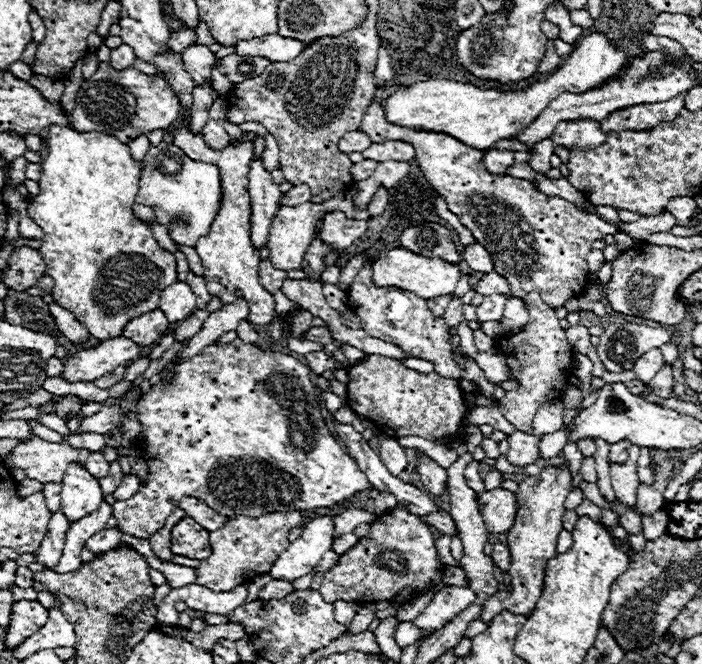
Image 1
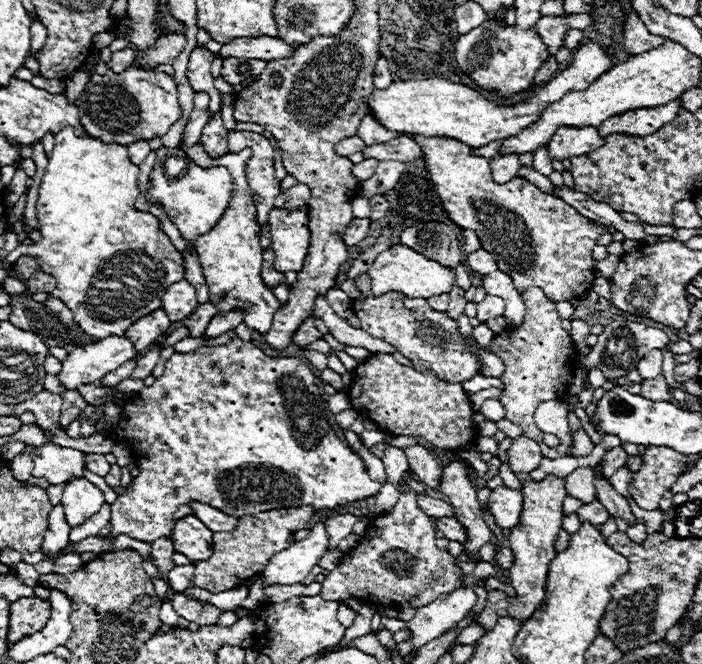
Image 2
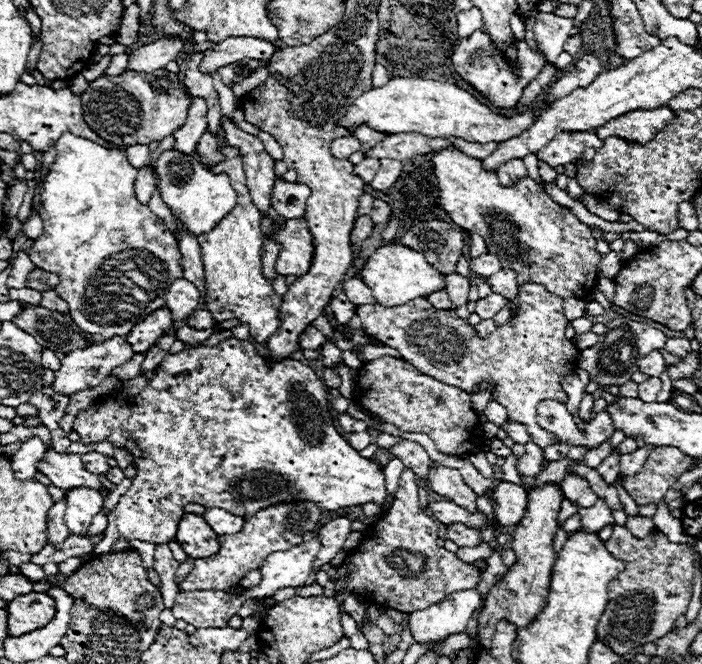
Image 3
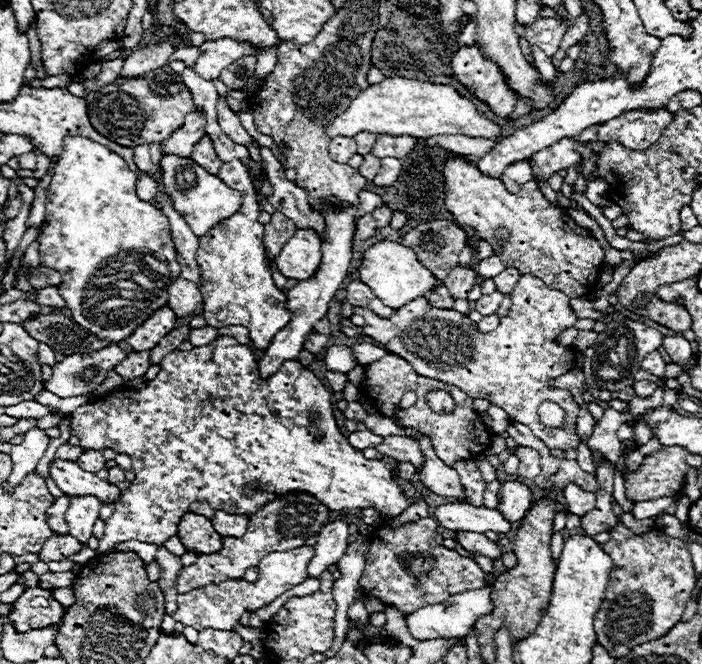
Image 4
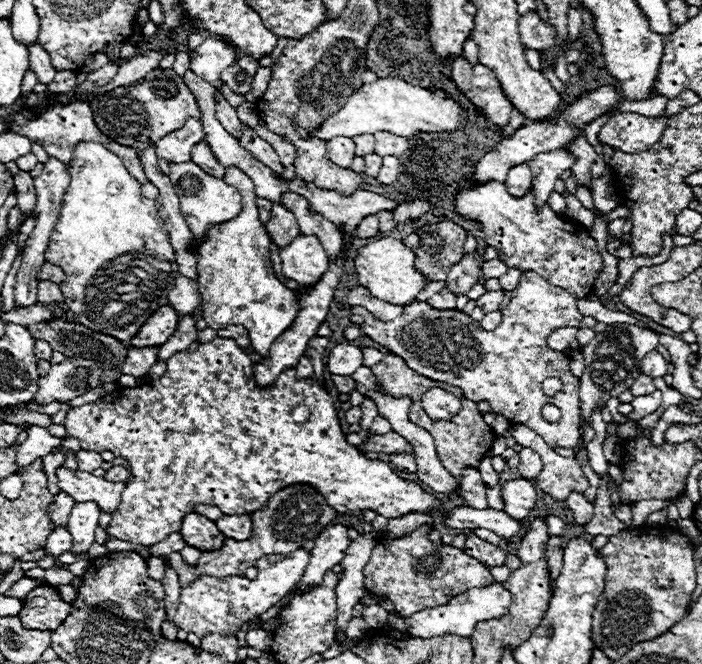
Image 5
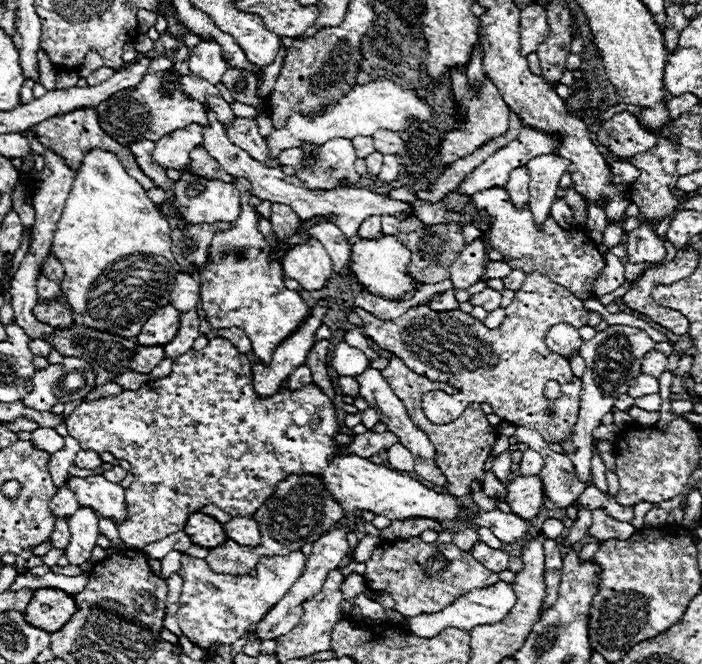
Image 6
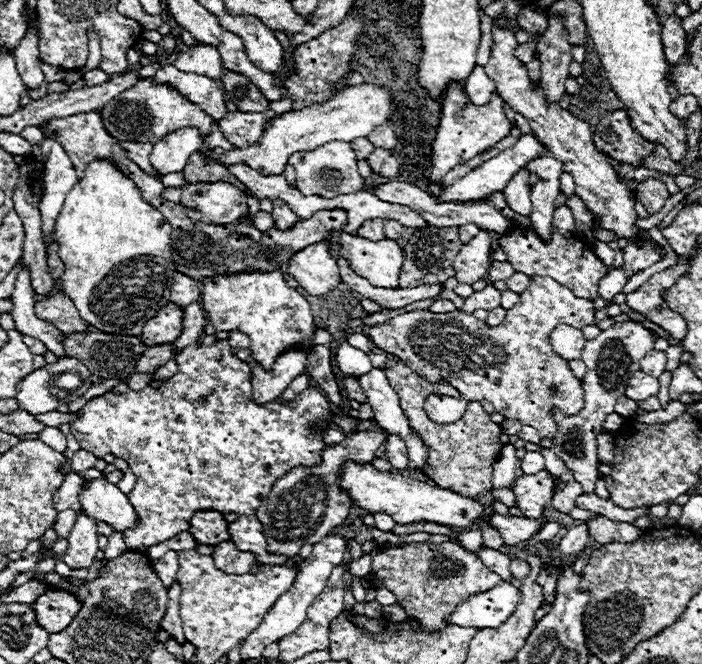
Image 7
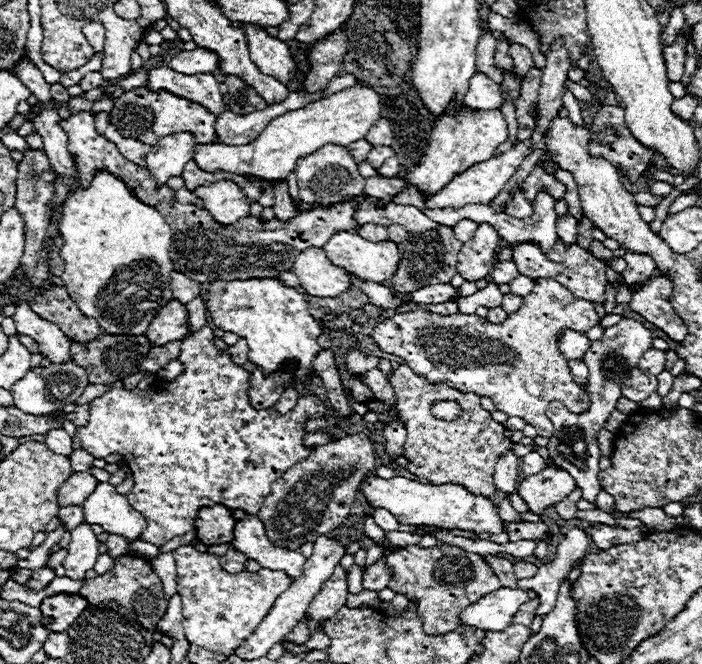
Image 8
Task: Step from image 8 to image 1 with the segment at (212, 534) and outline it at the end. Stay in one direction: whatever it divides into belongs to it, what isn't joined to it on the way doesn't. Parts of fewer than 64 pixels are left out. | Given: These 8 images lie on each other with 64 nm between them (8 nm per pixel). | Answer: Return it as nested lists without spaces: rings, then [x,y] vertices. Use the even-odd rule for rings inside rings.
[[[186,516],[172,528],[172,552],[192,560],[208,558],[212,554],[208,530],[204,530],[196,520]]]

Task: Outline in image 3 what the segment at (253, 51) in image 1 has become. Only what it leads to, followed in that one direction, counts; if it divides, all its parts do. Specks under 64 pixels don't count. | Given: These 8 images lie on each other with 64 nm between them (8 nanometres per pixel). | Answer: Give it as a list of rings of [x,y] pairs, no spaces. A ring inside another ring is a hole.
[[[226,38],[218,42],[214,48],[204,50],[204,58],[200,62],[200,72],[214,74],[222,66],[232,64],[242,58],[270,60],[276,52],[276,46],[258,38]]]

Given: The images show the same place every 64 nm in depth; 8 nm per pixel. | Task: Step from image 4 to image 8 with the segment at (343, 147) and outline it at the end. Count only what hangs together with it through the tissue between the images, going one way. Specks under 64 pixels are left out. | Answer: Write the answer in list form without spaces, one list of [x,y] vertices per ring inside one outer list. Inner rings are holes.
[[[326,144],[324,148],[320,148],[320,152],[314,152],[312,156],[300,160],[300,164],[296,166],[296,178],[300,200],[306,204],[332,206],[344,202],[344,198],[348,196],[364,194],[364,178],[358,174],[356,162],[352,160],[348,148],[340,148],[336,144]]]

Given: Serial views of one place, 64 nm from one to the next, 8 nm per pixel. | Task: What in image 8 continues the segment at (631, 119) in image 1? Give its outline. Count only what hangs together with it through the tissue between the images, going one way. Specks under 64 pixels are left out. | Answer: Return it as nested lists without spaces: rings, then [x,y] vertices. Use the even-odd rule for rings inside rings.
[[[602,106],[598,110],[598,114],[594,116],[592,124],[588,126],[590,130],[590,154],[592,156],[600,156],[604,160],[610,160],[610,164],[614,164],[616,168],[620,168],[626,176],[626,180],[630,184],[636,184],[644,172],[648,172],[652,168],[652,158],[654,152],[650,148],[644,148],[628,130],[626,122],[624,122],[624,108],[618,106]]]

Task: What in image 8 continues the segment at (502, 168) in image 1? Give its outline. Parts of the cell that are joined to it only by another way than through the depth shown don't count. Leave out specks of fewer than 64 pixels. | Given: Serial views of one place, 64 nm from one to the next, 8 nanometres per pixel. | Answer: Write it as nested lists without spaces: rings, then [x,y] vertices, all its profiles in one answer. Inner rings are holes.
[[[516,192],[516,196],[508,202],[508,208],[506,208],[506,214],[512,216],[512,218],[528,218],[532,214],[532,204],[524,198],[524,192]]]

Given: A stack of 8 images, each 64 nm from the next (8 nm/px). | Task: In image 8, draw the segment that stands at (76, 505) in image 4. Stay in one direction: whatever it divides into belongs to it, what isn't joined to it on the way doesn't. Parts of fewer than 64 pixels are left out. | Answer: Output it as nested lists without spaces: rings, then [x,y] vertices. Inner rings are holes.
[[[84,522],[72,530],[68,556],[62,564],[66,568],[66,576],[72,580],[86,580],[86,572],[94,568],[98,556],[96,534],[90,530],[90,524]]]

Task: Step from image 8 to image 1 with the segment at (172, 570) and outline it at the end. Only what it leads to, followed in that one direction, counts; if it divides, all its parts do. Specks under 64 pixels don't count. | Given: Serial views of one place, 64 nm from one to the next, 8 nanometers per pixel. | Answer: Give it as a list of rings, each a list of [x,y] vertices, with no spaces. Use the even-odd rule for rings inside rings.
[[[302,510],[292,512],[268,512],[258,518],[248,516],[236,516],[230,518],[230,522],[210,532],[210,544],[212,544],[212,556],[206,560],[200,560],[196,568],[196,584],[210,588],[212,592],[230,592],[234,586],[240,584],[240,580],[248,582],[264,572],[270,570],[276,556],[288,548],[288,532],[292,528],[304,526],[304,514]]]

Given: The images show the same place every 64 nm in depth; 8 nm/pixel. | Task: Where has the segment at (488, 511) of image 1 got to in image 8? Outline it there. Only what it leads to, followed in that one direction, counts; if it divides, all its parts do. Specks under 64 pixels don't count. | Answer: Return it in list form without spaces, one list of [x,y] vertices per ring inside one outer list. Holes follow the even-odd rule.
[[[544,468],[544,472],[524,478],[518,484],[518,494],[534,514],[542,514],[548,506],[564,500],[576,488],[574,478],[558,468]]]

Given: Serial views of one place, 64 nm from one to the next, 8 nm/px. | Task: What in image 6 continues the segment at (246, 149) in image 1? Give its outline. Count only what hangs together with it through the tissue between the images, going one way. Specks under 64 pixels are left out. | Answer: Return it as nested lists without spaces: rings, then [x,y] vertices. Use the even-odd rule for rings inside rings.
[[[234,178],[234,186],[240,188],[244,196],[240,220],[232,222],[232,228],[218,232],[212,242],[210,264],[200,272],[200,304],[206,312],[206,320],[212,328],[232,328],[238,326],[252,340],[252,352],[262,362],[268,364],[276,346],[292,336],[302,320],[308,316],[306,300],[284,286],[282,266],[278,262],[268,262],[268,242],[258,230],[258,212],[248,204],[252,196],[250,184],[246,180]],[[248,248],[246,258],[236,258],[236,250]]]

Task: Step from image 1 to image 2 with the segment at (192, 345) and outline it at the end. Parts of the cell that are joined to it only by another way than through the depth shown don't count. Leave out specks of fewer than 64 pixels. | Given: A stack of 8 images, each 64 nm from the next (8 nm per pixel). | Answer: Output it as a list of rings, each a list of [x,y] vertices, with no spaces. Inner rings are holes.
[[[230,312],[228,316],[214,316],[204,332],[204,336],[218,336],[228,330],[234,330],[240,322],[244,322],[244,312]]]

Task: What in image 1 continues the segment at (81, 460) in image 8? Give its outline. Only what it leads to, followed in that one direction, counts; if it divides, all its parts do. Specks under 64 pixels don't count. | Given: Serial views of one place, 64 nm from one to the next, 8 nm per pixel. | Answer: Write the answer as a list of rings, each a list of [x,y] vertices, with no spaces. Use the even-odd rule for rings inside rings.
[[[92,452],[86,460],[86,470],[94,476],[94,478],[104,478],[108,476],[108,470],[110,470],[110,464],[106,462],[106,458],[100,454],[100,452]]]

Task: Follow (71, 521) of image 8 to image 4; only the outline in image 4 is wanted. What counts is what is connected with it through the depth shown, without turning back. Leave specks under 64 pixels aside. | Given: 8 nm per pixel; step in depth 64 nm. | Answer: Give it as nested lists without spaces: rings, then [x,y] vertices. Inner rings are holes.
[[[70,534],[64,536],[50,536],[48,544],[44,544],[42,552],[40,552],[40,560],[50,562],[50,560],[64,560],[66,556],[80,552],[82,544],[76,542]]]

